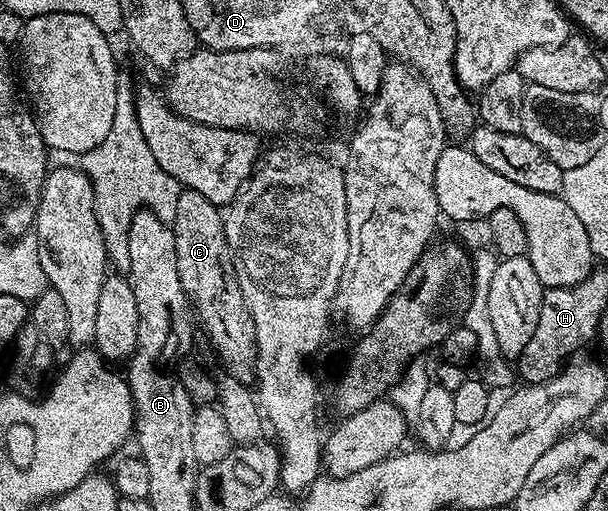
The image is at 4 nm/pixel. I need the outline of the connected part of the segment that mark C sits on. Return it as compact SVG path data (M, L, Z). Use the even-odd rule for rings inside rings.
M183 188L176 203L176 215L172 222L176 239L176 271L180 271L180 283L186 292L193 312L210 340L216 356L229 376L249 386L255 380L254 360L258 358L252 315L244 303L244 291L236 279L236 267L228 251L228 239L224 235L224 217L219 206L213 205L200 191Z

